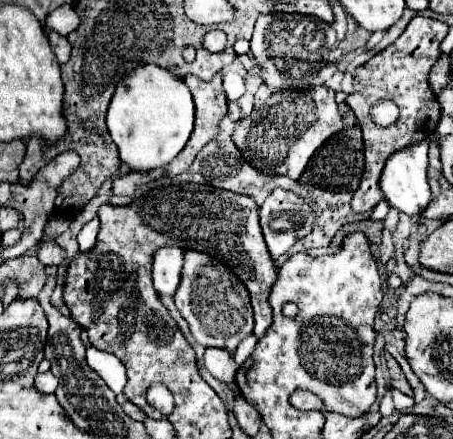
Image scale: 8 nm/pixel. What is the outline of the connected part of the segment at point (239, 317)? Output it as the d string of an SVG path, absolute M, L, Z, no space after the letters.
M186 251L186 267L182 271L182 285L174 295L176 307L188 321L192 337L202 347L218 347L234 353L238 343L252 333L252 305L250 295L242 281L232 275L220 261L206 257L204 253Z

